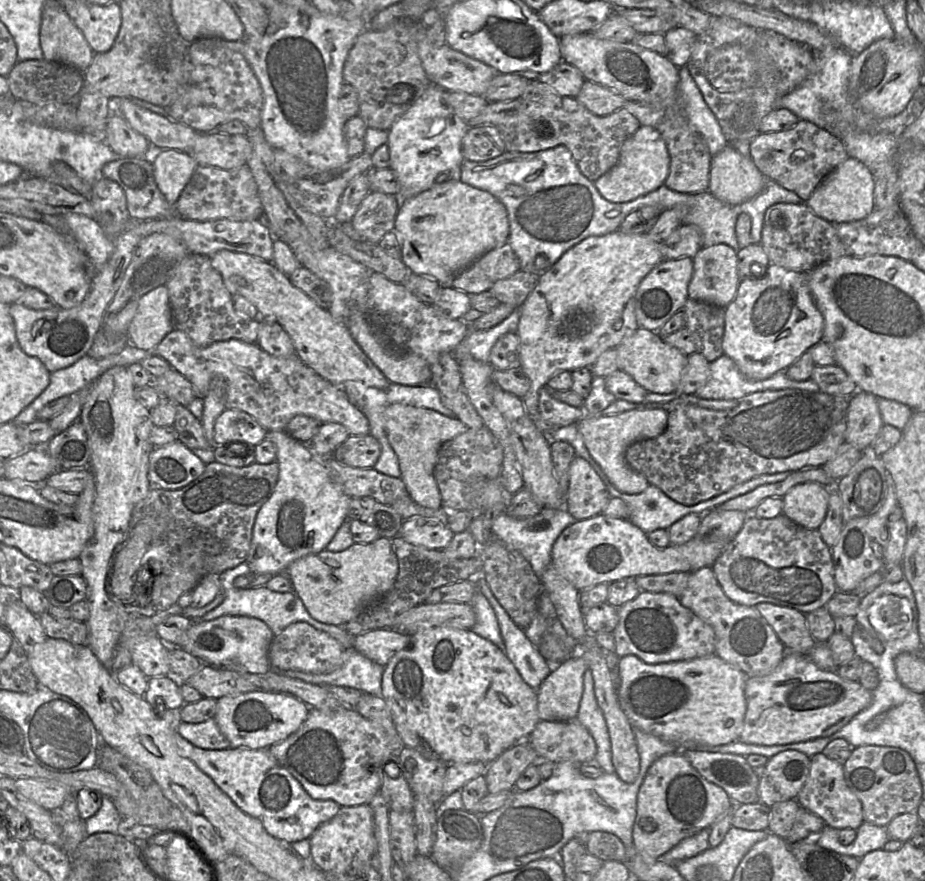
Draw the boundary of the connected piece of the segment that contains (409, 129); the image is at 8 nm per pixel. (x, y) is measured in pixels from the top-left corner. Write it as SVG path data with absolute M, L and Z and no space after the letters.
M430 83L423 95L402 114L388 131L390 169L396 175L400 190L396 194L399 207L407 199L436 184L461 179L464 157L462 139L469 128L447 103L447 91Z

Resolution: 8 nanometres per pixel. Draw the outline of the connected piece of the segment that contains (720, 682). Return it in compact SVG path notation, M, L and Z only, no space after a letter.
M716 654L701 658L694 658L690 660L658 664L648 664L643 662L635 655L626 655L620 657L619 668L620 685L617 689L617 696L623 712L625 713L626 717L628 718L634 729L638 729L645 733L652 734L666 742L673 743L677 746L710 748L738 741L746 713L746 700L744 689L747 676L741 670L728 664Z

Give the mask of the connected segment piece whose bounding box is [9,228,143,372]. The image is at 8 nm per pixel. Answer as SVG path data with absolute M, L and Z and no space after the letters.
M132 228L116 237L112 256L97 271L89 293L78 306L64 309L56 305L51 309L34 310L20 301L10 304L9 311L21 349L27 355L37 357L49 372L66 368L85 356L102 327L104 312L119 288L133 252L142 238Z

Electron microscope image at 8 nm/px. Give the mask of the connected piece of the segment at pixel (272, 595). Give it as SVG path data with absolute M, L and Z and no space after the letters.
M243 562L235 568L225 570L218 575L221 592L224 593L224 600L220 605L200 617L189 618L192 625L207 622L221 616L246 616L253 617L263 621L273 632L274 636L280 634L287 626L296 622L306 622L317 630L328 633L336 639L344 649L351 648L354 636L349 634L342 626L329 625L315 620L305 608L301 599L296 595L294 590L287 593L278 593L268 589L266 586L257 588L238 589L234 587L234 580L241 575L251 573L247 562Z

